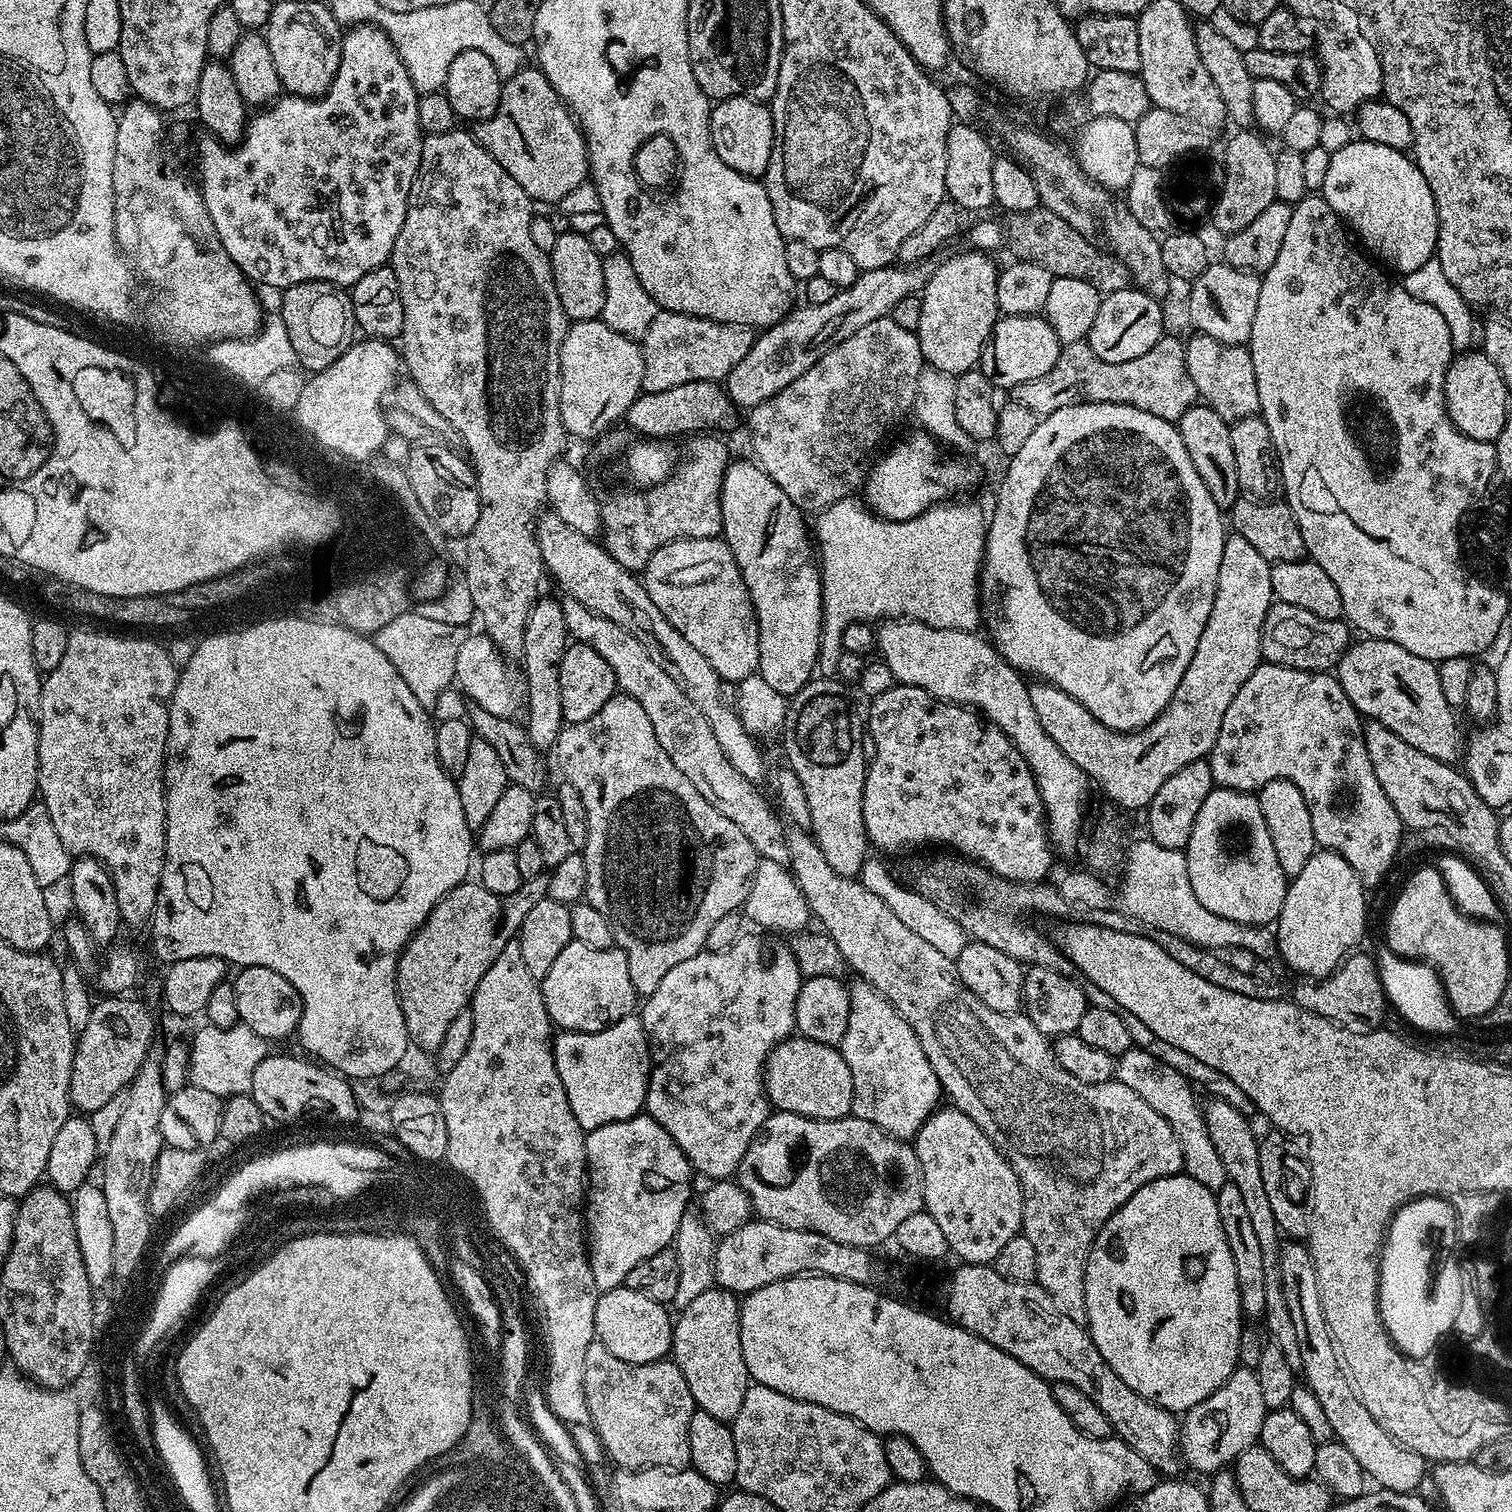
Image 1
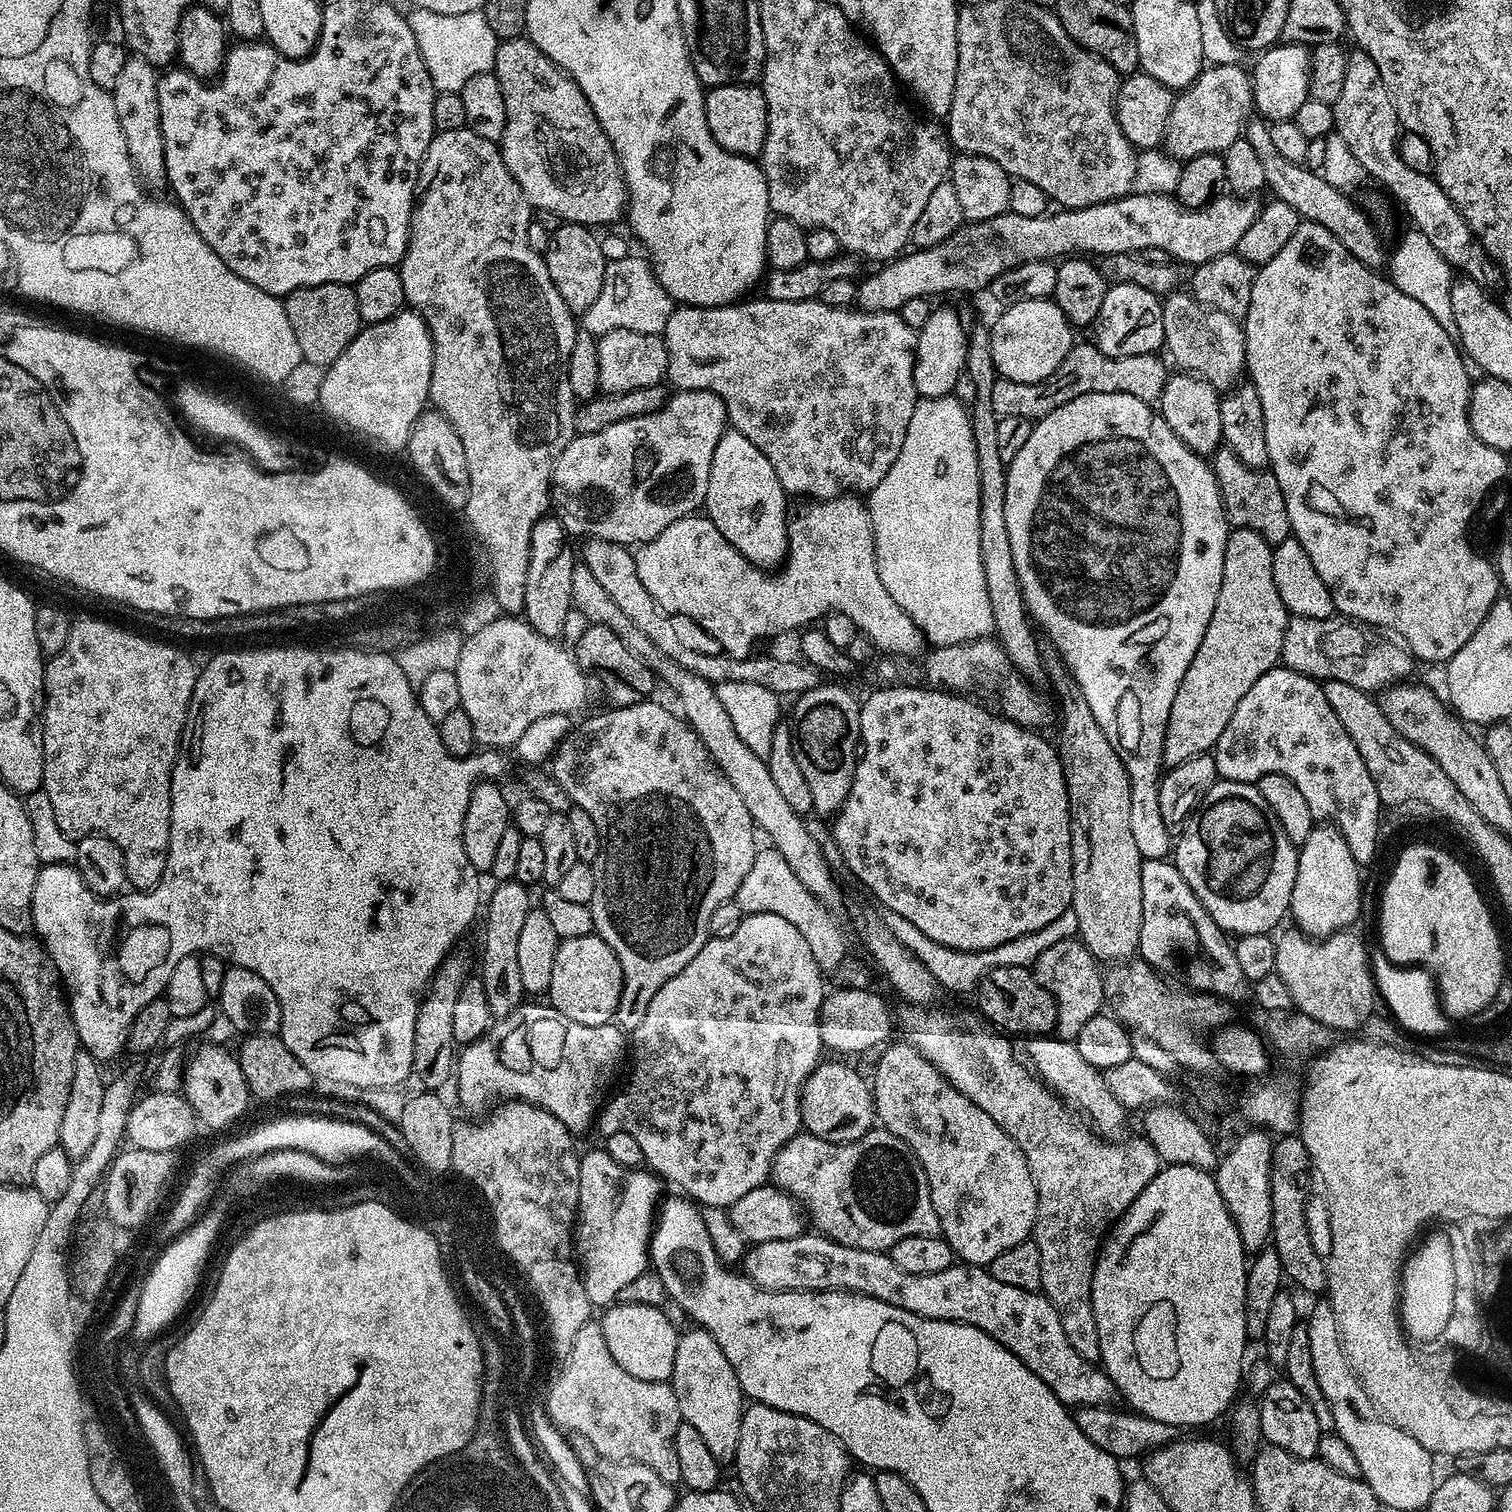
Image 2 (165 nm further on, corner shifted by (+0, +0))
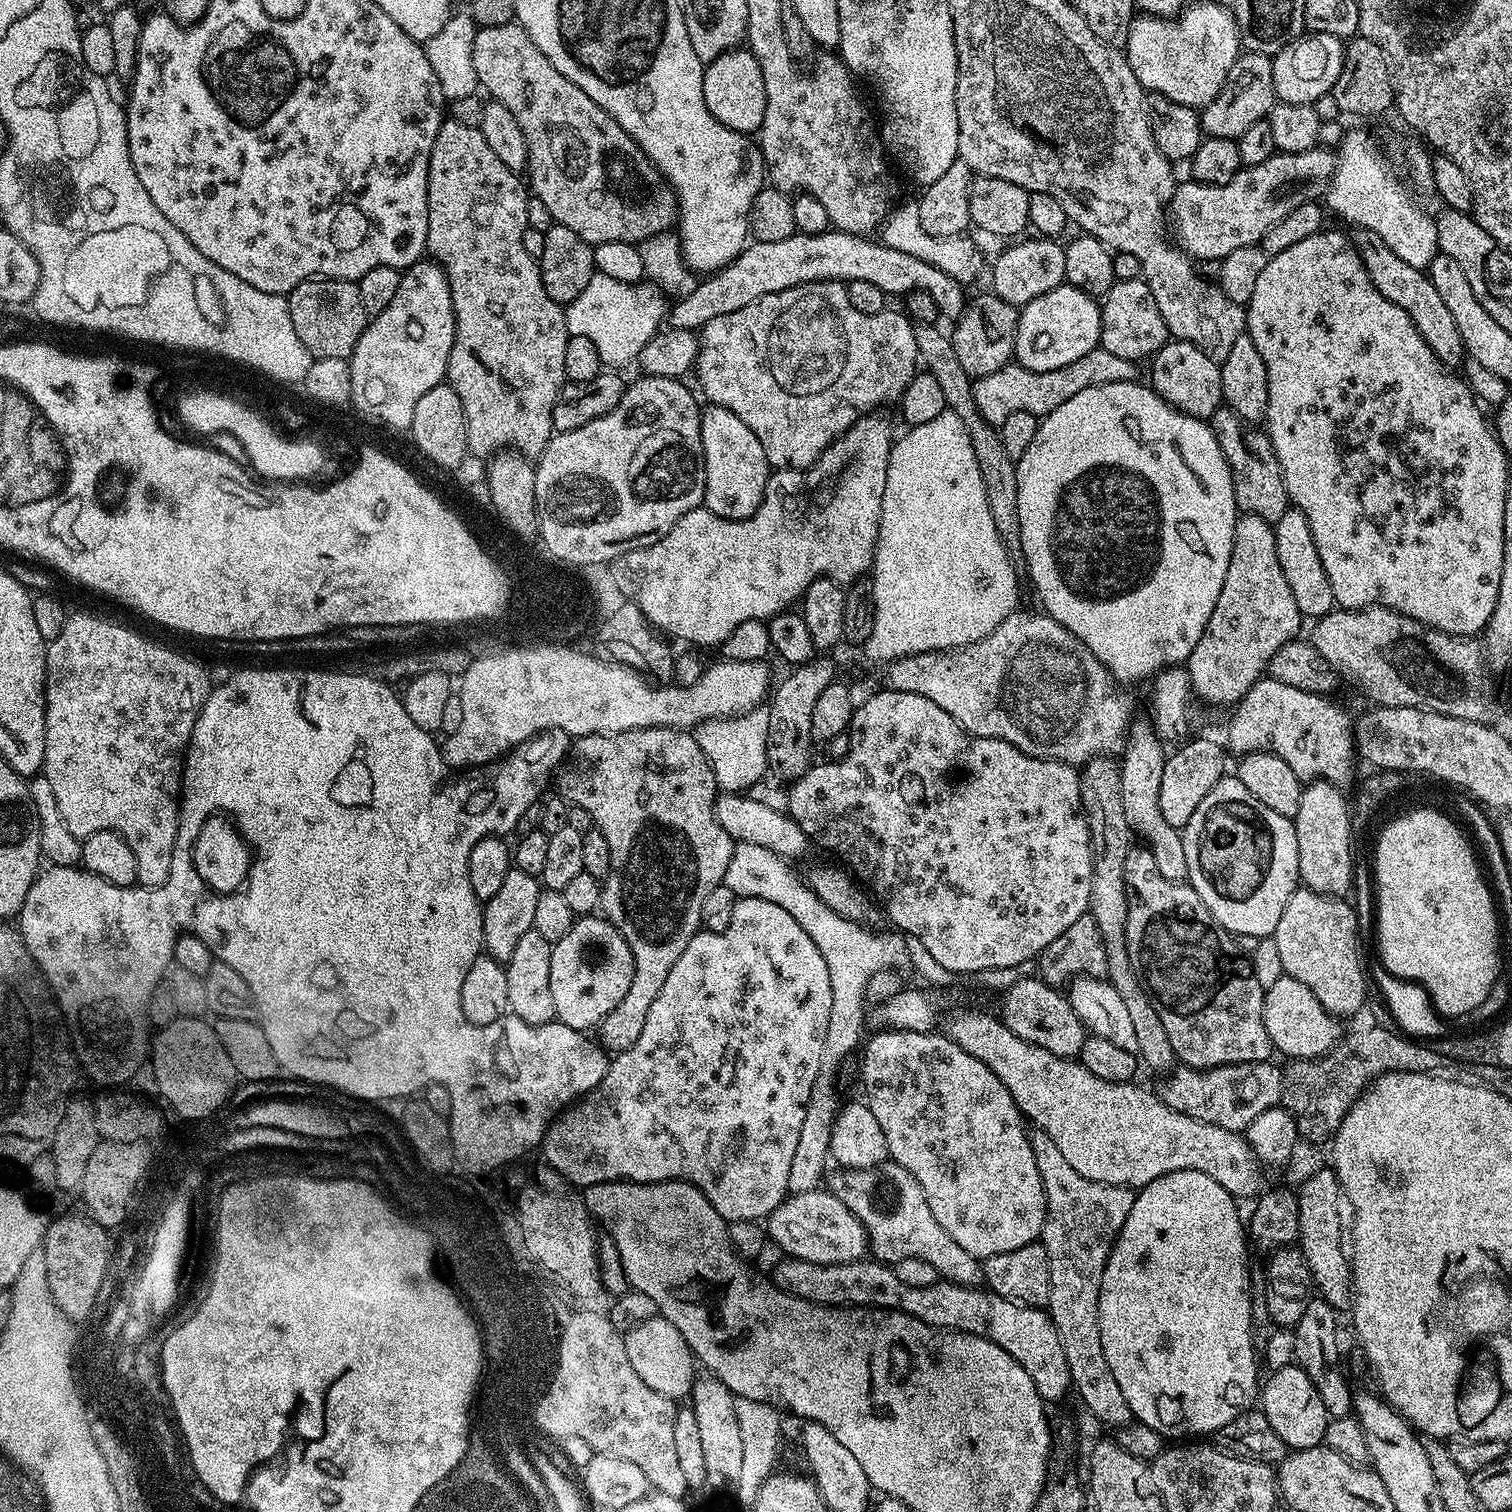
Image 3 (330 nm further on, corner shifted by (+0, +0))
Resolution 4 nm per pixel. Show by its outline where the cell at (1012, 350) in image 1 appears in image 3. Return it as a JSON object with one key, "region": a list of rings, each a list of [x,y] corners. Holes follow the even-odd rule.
{"region":[[[1062,283],[1019,309],[1014,335],[1015,363],[1026,366],[1026,370],[1058,370],[1058,366],[1070,366],[1070,362],[1082,358],[1082,354],[1090,354],[1100,343],[1100,304],[1097,297],[1078,290],[1073,284]]]}

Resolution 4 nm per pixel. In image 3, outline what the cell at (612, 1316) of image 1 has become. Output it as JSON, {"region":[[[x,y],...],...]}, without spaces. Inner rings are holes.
{"region":[[[653,1318],[636,1324],[629,1332],[623,1333],[622,1339],[630,1370],[634,1370],[634,1374],[654,1394],[673,1402],[679,1402],[683,1396],[685,1399],[689,1395],[698,1376],[697,1365],[694,1363],[691,1350],[688,1349],[688,1343],[669,1321],[663,1318]]]}

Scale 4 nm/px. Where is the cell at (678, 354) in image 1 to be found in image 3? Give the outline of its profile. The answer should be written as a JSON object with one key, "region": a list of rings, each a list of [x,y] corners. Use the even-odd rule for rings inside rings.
{"region":[[[823,280],[817,284],[803,284],[794,286],[790,290],[778,290],[778,294],[766,294],[766,298],[758,298],[758,302],[750,302],[750,306],[742,306],[742,310],[734,310],[734,314],[722,314],[722,318],[714,318],[706,322],[704,328],[699,329],[698,339],[700,352],[696,355],[694,376],[700,379],[699,391],[704,391],[703,399],[709,405],[730,410],[730,414],[738,414],[750,430],[762,442],[762,450],[766,450],[766,458],[773,469],[799,468],[801,470],[812,467],[820,455],[830,447],[854,422],[863,416],[875,413],[879,404],[888,404],[899,401],[906,390],[906,386],[913,380],[918,371],[920,359],[918,346],[915,345],[915,330],[911,319],[903,311],[885,310],[878,314],[861,314],[854,310],[850,302],[847,287],[839,280]]]}

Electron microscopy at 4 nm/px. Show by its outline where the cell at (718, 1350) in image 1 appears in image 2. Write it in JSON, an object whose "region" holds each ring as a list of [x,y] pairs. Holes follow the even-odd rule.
{"region":[[[701,1328],[684,1333],[677,1339],[671,1385],[678,1398],[681,1419],[693,1426],[706,1441],[710,1454],[721,1464],[731,1463],[736,1456],[741,1418],[746,1398],[734,1368],[726,1359],[713,1336]]]}

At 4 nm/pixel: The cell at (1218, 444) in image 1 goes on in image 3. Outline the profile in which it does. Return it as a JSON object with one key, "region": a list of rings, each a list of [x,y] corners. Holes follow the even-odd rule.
{"region":[[[1169,339],[1151,357],[1152,391],[1162,397],[1171,408],[1185,412],[1199,420],[1207,421],[1222,406],[1222,378],[1220,377],[1220,364],[1215,360],[1206,358],[1198,346],[1185,340]]]}

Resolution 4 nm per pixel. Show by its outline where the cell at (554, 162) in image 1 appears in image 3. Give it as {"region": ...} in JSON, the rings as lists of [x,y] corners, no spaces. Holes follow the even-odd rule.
{"region":[[[519,22],[506,26],[477,27],[474,38],[474,70],[481,89],[485,88],[491,99],[497,100],[522,126],[526,137],[528,167],[526,184],[531,195],[548,207],[553,221],[578,234],[587,244],[626,242],[640,245],[646,238],[667,232],[677,223],[678,205],[671,184],[652,165],[652,160],[618,126],[618,122],[590,94],[585,94],[566,74],[558,69],[534,46],[530,34]]]}

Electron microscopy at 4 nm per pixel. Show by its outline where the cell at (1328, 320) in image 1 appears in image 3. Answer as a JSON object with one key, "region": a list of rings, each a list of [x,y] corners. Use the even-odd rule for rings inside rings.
{"region":[[[1322,230],[1318,234],[1310,234],[1310,238],[1298,242],[1295,246],[1290,246],[1290,250],[1282,250],[1282,254],[1271,257],[1266,270],[1262,270],[1262,275],[1258,277],[1258,282],[1254,285],[1254,294],[1246,306],[1246,335],[1252,339],[1254,346],[1258,346],[1258,354],[1262,354],[1262,362],[1266,362],[1266,382],[1268,383],[1266,431],[1272,440],[1274,454],[1278,454],[1278,462],[1291,507],[1306,514],[1306,522],[1310,522],[1310,534],[1314,534],[1314,546],[1318,546],[1318,558],[1322,558],[1322,566],[1326,569],[1326,578],[1330,578],[1330,590],[1334,590],[1334,598],[1341,609],[1389,608],[1395,612],[1401,612],[1404,616],[1414,618],[1427,628],[1435,628],[1437,632],[1445,632],[1451,636],[1475,637],[1477,634],[1483,633],[1484,627],[1490,622],[1490,614],[1494,614],[1494,606],[1498,602],[1498,586],[1502,582],[1506,474],[1510,471],[1510,457],[1505,454],[1504,448],[1496,439],[1495,431],[1490,427],[1489,421],[1488,424],[1484,421],[1484,416],[1480,413],[1481,405],[1465,381],[1455,371],[1445,368],[1443,362],[1430,350],[1430,346],[1426,346],[1422,334],[1418,334],[1414,322],[1410,322],[1410,314],[1406,314],[1406,310],[1402,310],[1402,306],[1394,306],[1394,302],[1390,302],[1386,298],[1382,298],[1382,294],[1378,294],[1374,282],[1370,282],[1370,274],[1366,274],[1366,266],[1362,266],[1362,258],[1353,246],[1351,239],[1347,235],[1343,236],[1340,232],[1328,231]]]}

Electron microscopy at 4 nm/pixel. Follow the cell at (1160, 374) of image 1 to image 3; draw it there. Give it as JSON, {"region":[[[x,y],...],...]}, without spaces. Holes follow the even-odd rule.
{"region":[[[1097,347],[1090,354],[1082,354],[1082,358],[1070,362],[1070,366],[1058,366],[1058,370],[1026,370],[1026,366],[1009,362],[1002,370],[994,370],[994,374],[977,376],[972,381],[974,406],[978,406],[978,414],[988,424],[999,426],[1010,418],[1010,414],[1025,412],[1043,418],[1058,410],[1062,402],[1070,402],[1074,394],[1082,394],[1082,390],[1090,390],[1090,386],[1102,386],[1110,382],[1130,382],[1136,380],[1137,361],[1118,358],[1118,354],[1110,354],[1110,350]]]}

